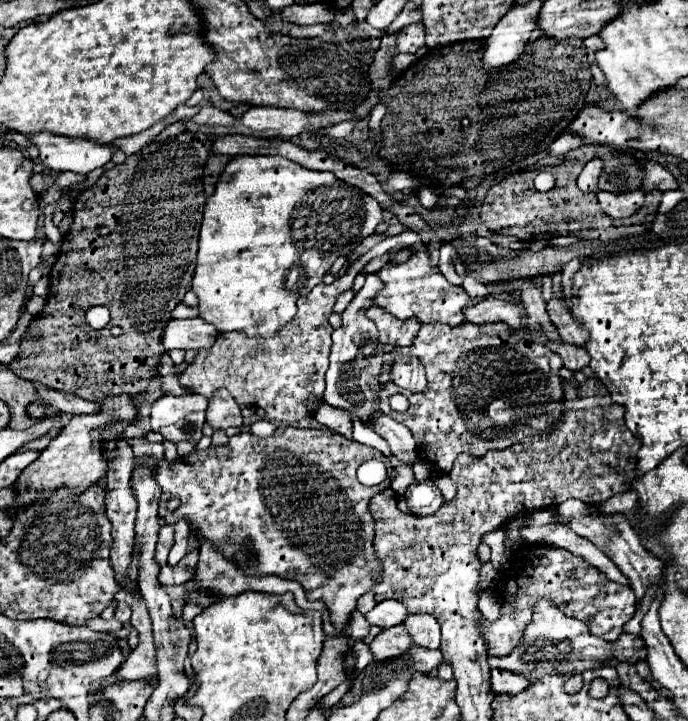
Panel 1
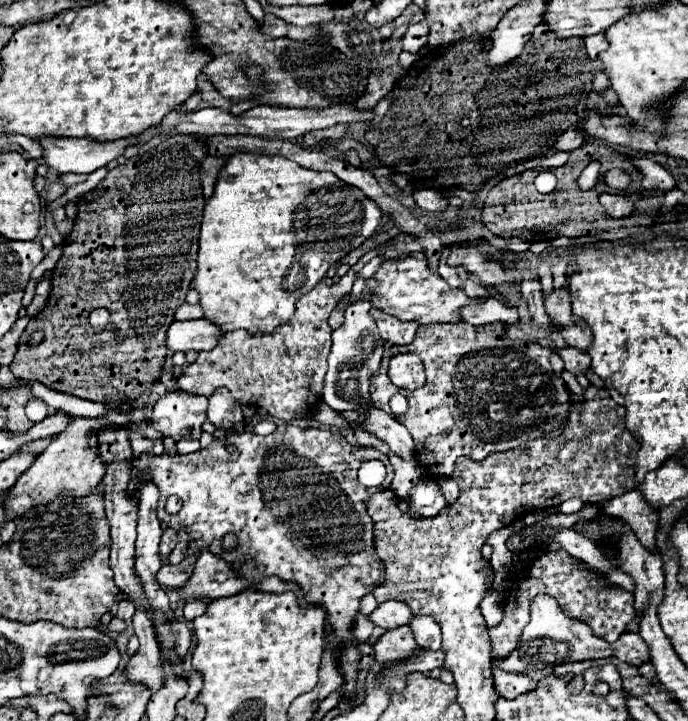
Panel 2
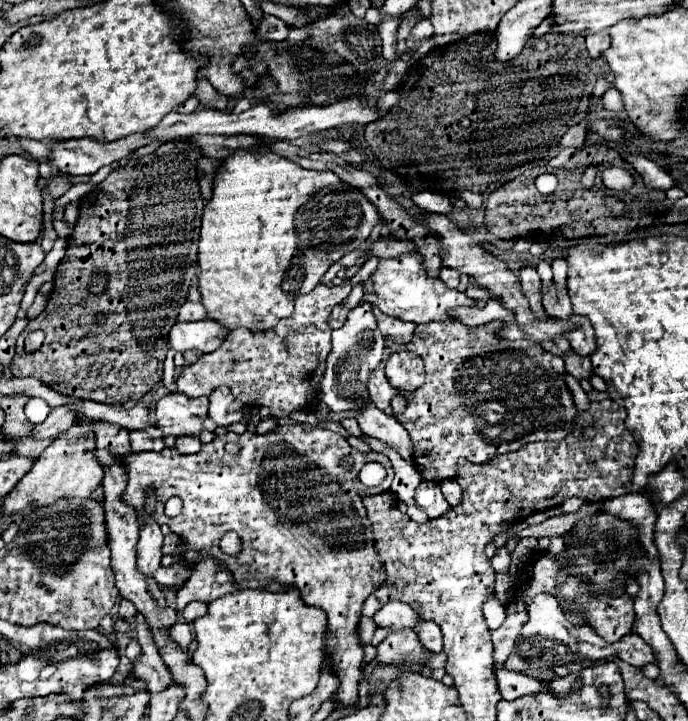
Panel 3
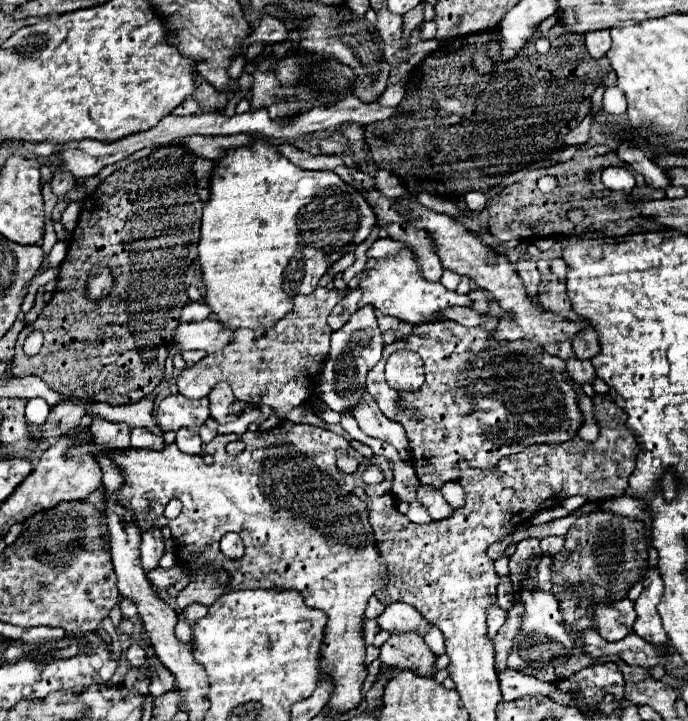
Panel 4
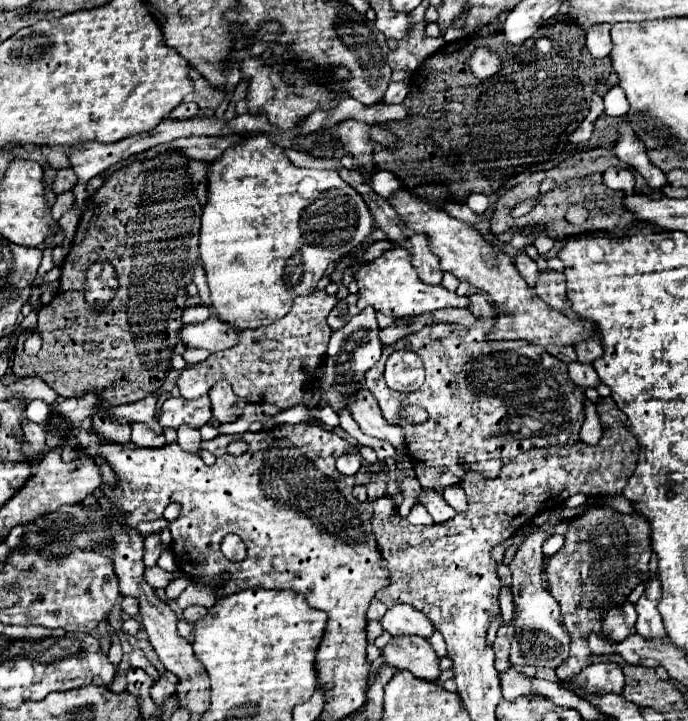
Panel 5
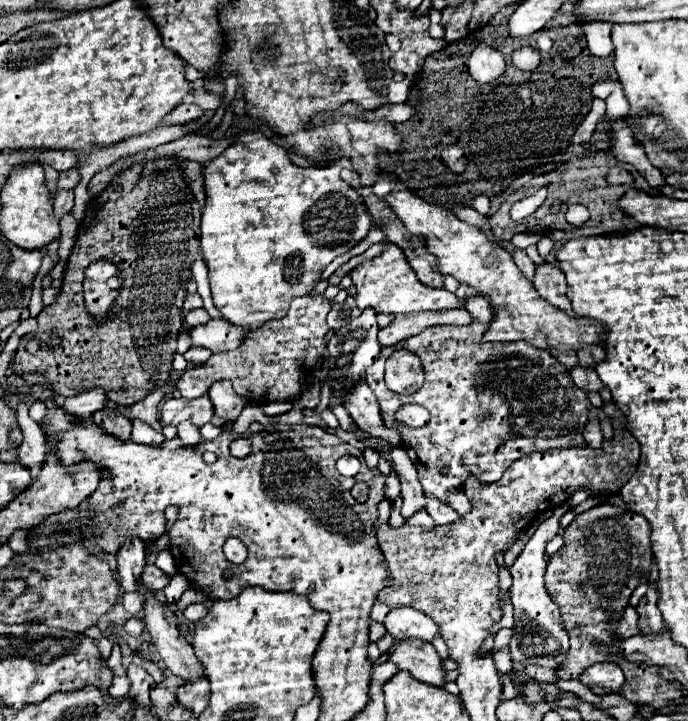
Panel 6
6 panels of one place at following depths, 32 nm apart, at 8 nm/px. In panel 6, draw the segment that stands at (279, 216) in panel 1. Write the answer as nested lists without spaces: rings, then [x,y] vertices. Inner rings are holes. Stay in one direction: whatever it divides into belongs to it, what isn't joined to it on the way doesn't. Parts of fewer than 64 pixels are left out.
[[[242,130],[236,134],[234,142],[216,158],[204,162],[204,192],[206,192],[206,206],[202,210],[202,234],[200,234],[200,244],[202,244],[202,254],[204,260],[208,264],[208,278],[210,278],[210,288],[212,288],[212,300],[214,306],[222,312],[222,318],[248,328],[248,330],[256,330],[260,328],[264,322],[268,320],[278,320],[288,312],[288,306],[292,302],[292,298],[298,296],[306,296],[312,292],[312,288],[316,286],[316,282],[320,280],[320,274],[324,272],[324,268],[338,256],[346,254],[350,248],[354,248],[360,240],[364,240],[364,236],[370,230],[370,216],[366,212],[366,206],[360,202],[358,192],[348,186],[342,178],[340,178],[340,164],[328,166],[328,168],[314,168],[314,166],[296,166],[292,164],[292,160],[288,156],[284,148],[280,148],[278,144],[274,144],[272,140],[268,140],[262,132],[256,130]],[[282,162],[288,162],[288,168],[282,168]],[[286,172],[288,172],[288,180],[286,180]]]

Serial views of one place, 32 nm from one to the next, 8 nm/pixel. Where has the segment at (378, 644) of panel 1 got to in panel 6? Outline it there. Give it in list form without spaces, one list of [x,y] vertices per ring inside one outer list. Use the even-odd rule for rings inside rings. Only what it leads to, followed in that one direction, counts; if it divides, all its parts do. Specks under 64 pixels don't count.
[[[394,640],[392,654],[388,660],[394,662],[400,670],[410,672],[416,680],[420,680],[424,684],[432,684],[438,688],[442,688],[446,684],[446,670],[442,668],[442,658],[436,654],[432,644],[420,644],[420,640]]]

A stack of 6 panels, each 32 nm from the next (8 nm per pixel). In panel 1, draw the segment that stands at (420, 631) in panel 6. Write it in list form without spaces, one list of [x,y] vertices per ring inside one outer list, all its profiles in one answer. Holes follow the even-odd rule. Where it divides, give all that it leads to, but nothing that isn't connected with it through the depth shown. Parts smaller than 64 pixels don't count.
[[[384,600],[376,604],[374,610],[366,614],[366,620],[380,628],[392,628],[396,624],[404,624],[404,620],[410,616],[408,608],[398,600]]]

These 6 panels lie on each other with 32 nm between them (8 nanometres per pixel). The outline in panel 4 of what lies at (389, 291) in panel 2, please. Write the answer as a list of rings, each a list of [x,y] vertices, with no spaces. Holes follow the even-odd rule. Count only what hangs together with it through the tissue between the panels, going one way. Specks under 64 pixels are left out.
[[[402,248],[400,252],[380,258],[376,260],[376,266],[360,280],[360,290],[362,290],[362,298],[358,302],[360,308],[364,306],[374,306],[376,310],[380,310],[382,314],[394,316],[398,320],[404,322],[428,322],[430,318],[436,318],[436,312],[446,310],[448,306],[468,306],[470,300],[468,296],[460,296],[452,290],[446,290],[440,282],[432,284],[428,280],[424,280],[420,276],[420,272],[416,270],[416,260],[412,260],[412,252],[408,252],[406,248]]]

